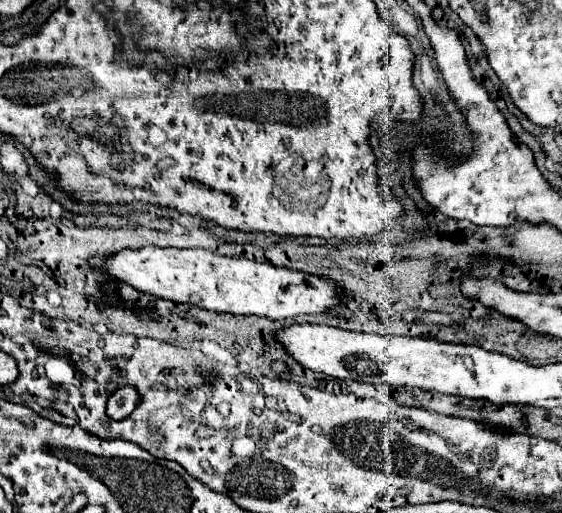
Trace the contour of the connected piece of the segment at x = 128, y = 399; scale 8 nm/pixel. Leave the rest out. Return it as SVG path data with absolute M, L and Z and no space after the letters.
M123 385L119 389L115 389L109 395L107 401L107 415L111 419L125 419L131 415L131 411L135 411L135 407L141 403L141 395L135 387Z

